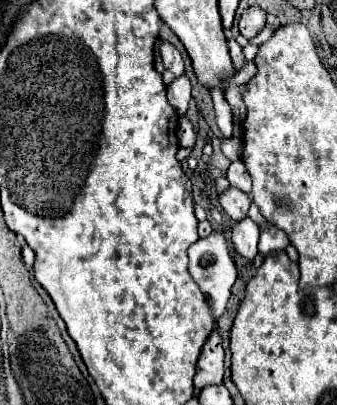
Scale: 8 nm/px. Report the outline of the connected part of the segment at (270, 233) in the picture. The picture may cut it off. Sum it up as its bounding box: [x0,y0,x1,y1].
[258,224,290,256]

